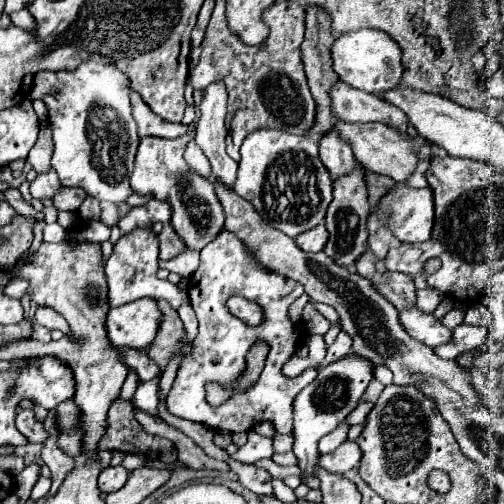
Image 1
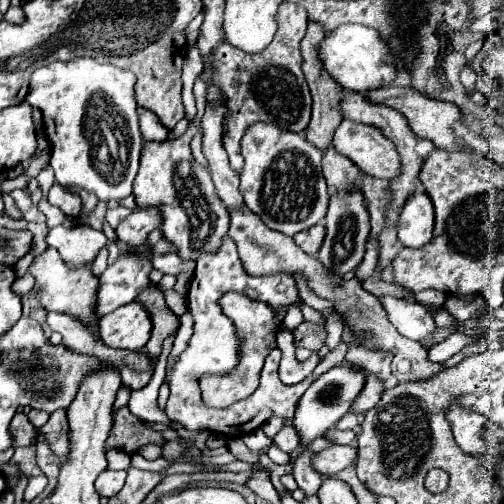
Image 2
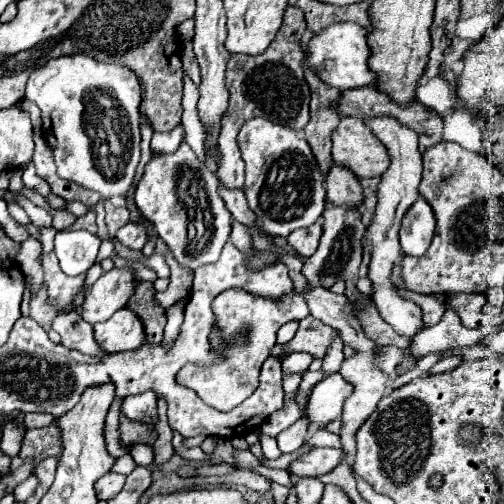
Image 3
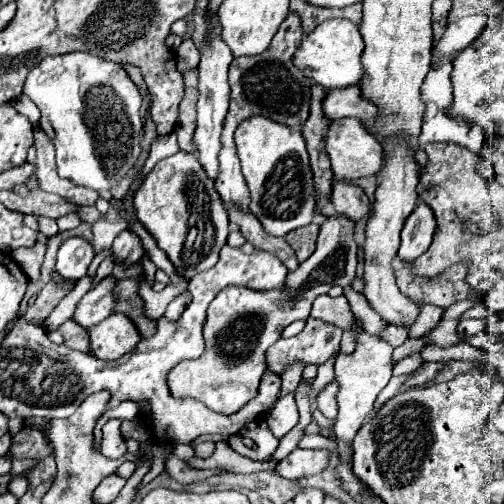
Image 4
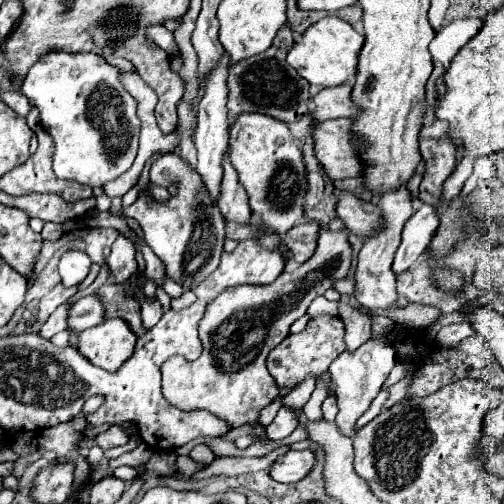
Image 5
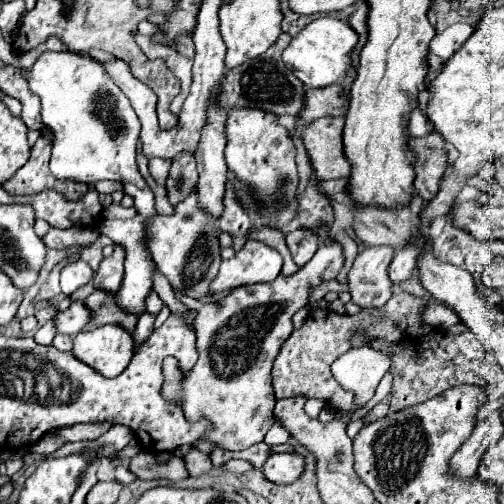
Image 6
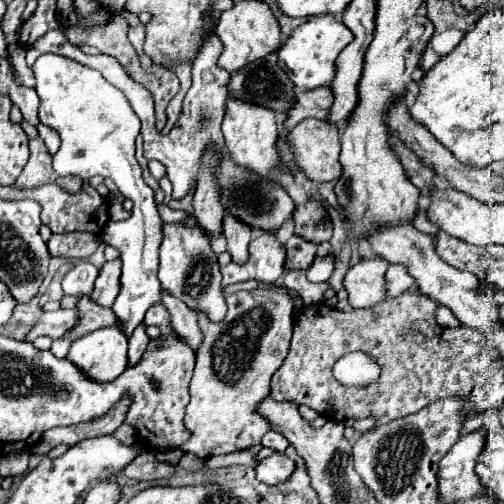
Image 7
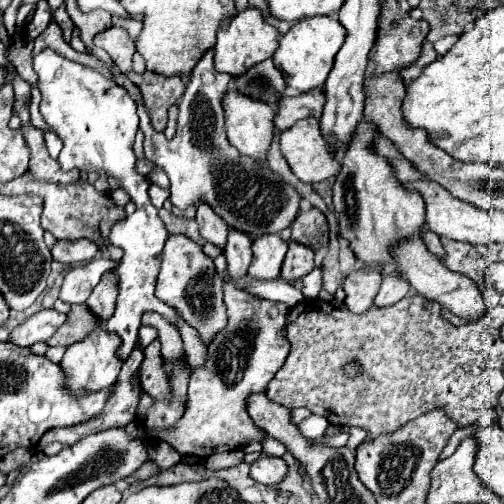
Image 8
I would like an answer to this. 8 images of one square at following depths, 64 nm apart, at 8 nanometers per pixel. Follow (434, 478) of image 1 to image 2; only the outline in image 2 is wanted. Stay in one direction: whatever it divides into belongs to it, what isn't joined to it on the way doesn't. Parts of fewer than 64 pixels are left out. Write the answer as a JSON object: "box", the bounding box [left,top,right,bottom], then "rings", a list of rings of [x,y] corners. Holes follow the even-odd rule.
{"box":[425,469,449,491],"rings":[[[432,469],[425,478],[425,487],[429,491],[444,491],[448,487],[449,476],[442,469]]]}

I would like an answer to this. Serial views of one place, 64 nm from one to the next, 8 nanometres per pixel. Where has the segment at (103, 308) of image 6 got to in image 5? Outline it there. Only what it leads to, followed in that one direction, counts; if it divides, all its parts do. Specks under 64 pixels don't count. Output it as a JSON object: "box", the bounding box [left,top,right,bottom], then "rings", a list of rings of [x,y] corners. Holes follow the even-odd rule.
{"box":[96,280,148,336],"rings":[[[108,280],[96,290],[96,294],[102,298],[106,306],[106,318],[124,318],[136,336],[144,336],[144,332],[148,330],[142,326],[140,320],[140,302],[134,296],[124,296],[124,288],[126,282],[112,284]]]}

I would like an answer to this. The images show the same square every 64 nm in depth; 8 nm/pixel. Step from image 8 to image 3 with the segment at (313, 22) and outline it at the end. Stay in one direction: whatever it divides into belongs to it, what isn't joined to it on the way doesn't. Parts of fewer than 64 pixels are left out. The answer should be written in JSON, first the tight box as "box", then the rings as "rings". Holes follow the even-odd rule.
{"box":[306,22,378,90],"rings":[[[340,22],[332,24],[320,34],[312,36],[306,48],[306,64],[330,86],[336,86],[340,90],[350,88],[362,88],[378,84],[376,72],[368,68],[368,60],[372,56],[372,48],[368,46],[368,30],[354,22]]]}

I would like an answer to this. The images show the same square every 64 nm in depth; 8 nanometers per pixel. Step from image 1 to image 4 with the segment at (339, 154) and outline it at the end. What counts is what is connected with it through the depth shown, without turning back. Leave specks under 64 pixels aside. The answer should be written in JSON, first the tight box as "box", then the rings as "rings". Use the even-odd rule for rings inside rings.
{"box":[330,178,370,222],"rings":[[[334,178],[330,200],[334,202],[334,208],[338,214],[344,214],[356,222],[360,222],[360,218],[366,216],[370,210],[370,202],[368,202],[368,196],[364,194],[364,190],[356,184],[350,184],[344,180]]]}

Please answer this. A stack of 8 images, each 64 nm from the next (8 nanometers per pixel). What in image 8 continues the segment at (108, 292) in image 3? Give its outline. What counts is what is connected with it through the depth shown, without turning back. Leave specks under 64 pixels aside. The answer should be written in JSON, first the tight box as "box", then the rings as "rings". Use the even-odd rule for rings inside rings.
{"box":[10,310,66,346],"rings":[[[40,310],[32,314],[24,324],[20,324],[18,330],[12,332],[10,342],[14,342],[16,346],[32,346],[40,340],[46,342],[54,336],[56,328],[60,328],[60,324],[64,324],[66,318],[66,314],[60,314],[56,310]]]}

